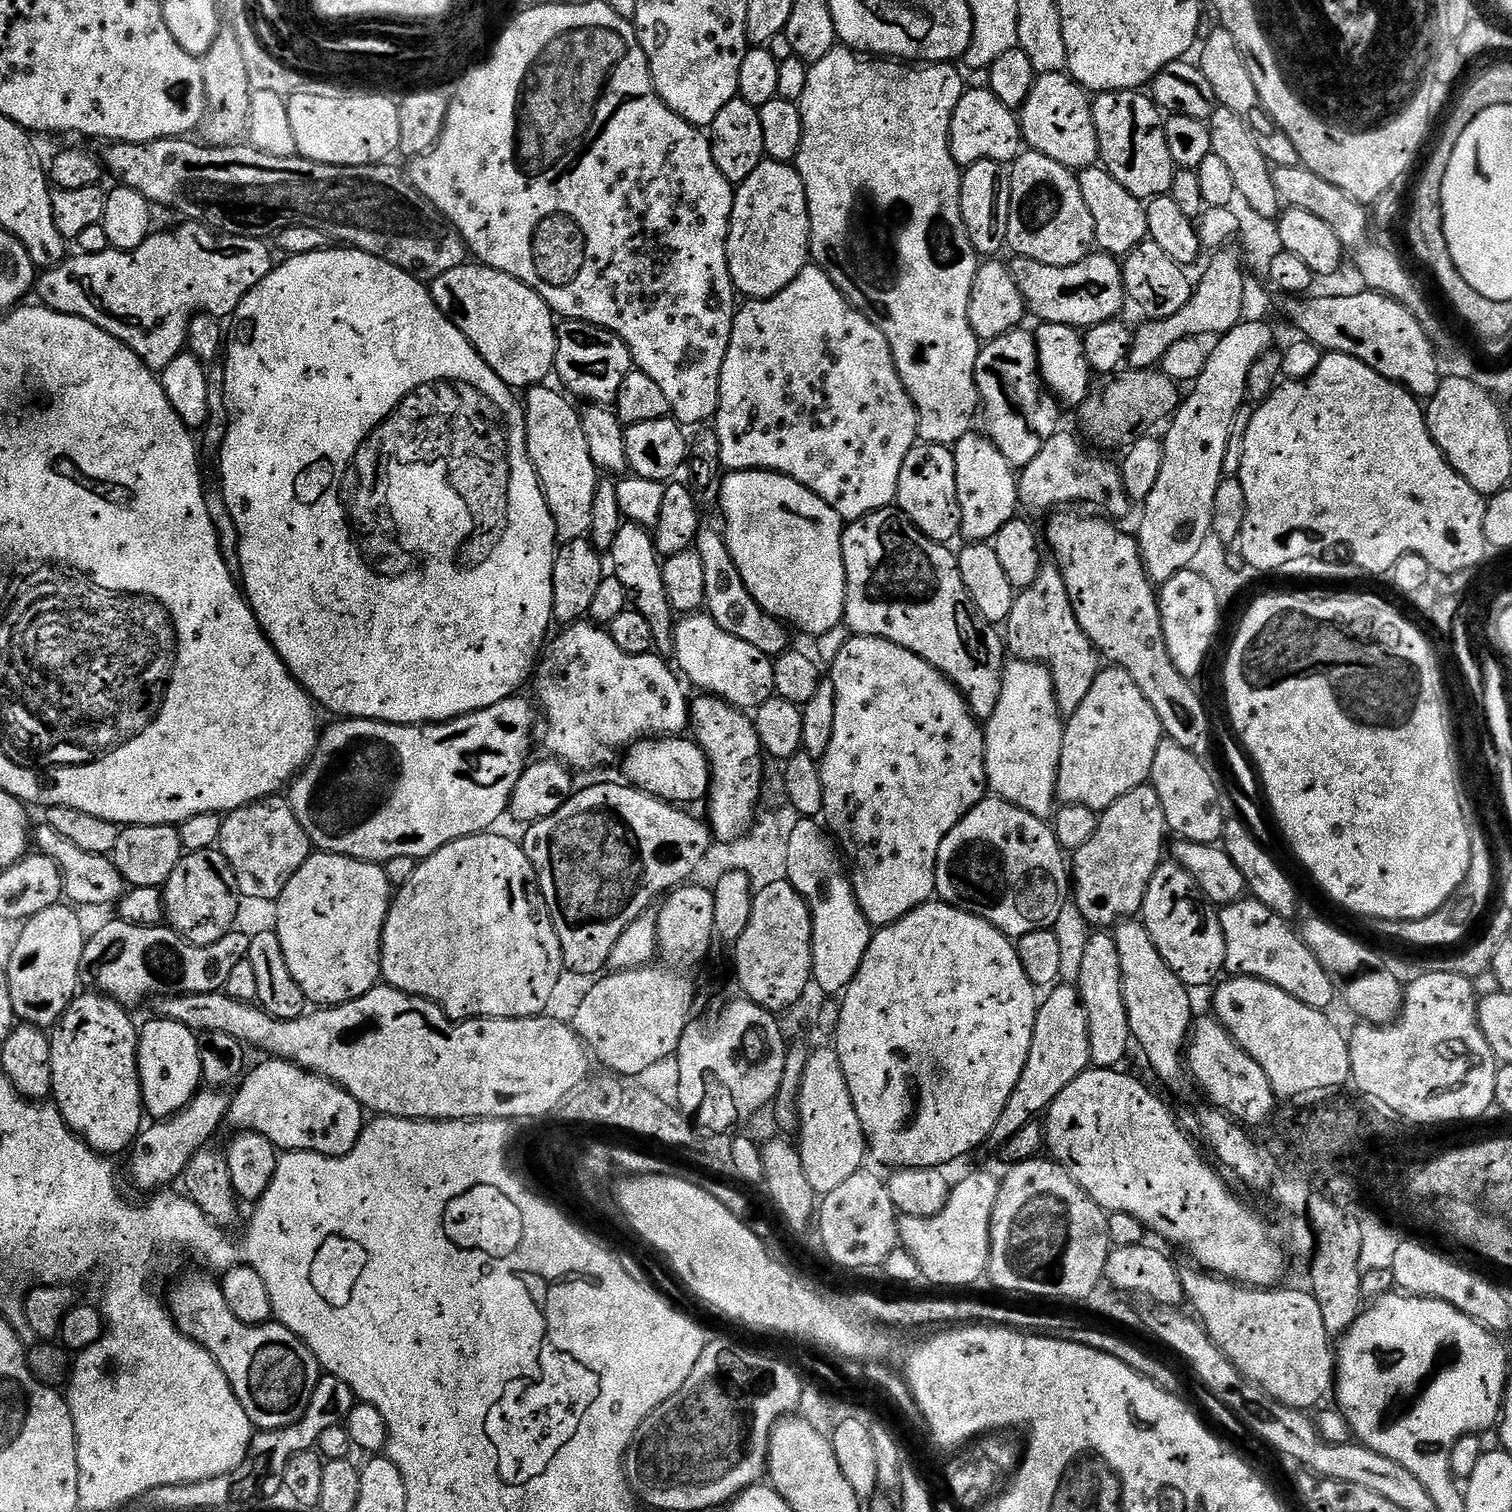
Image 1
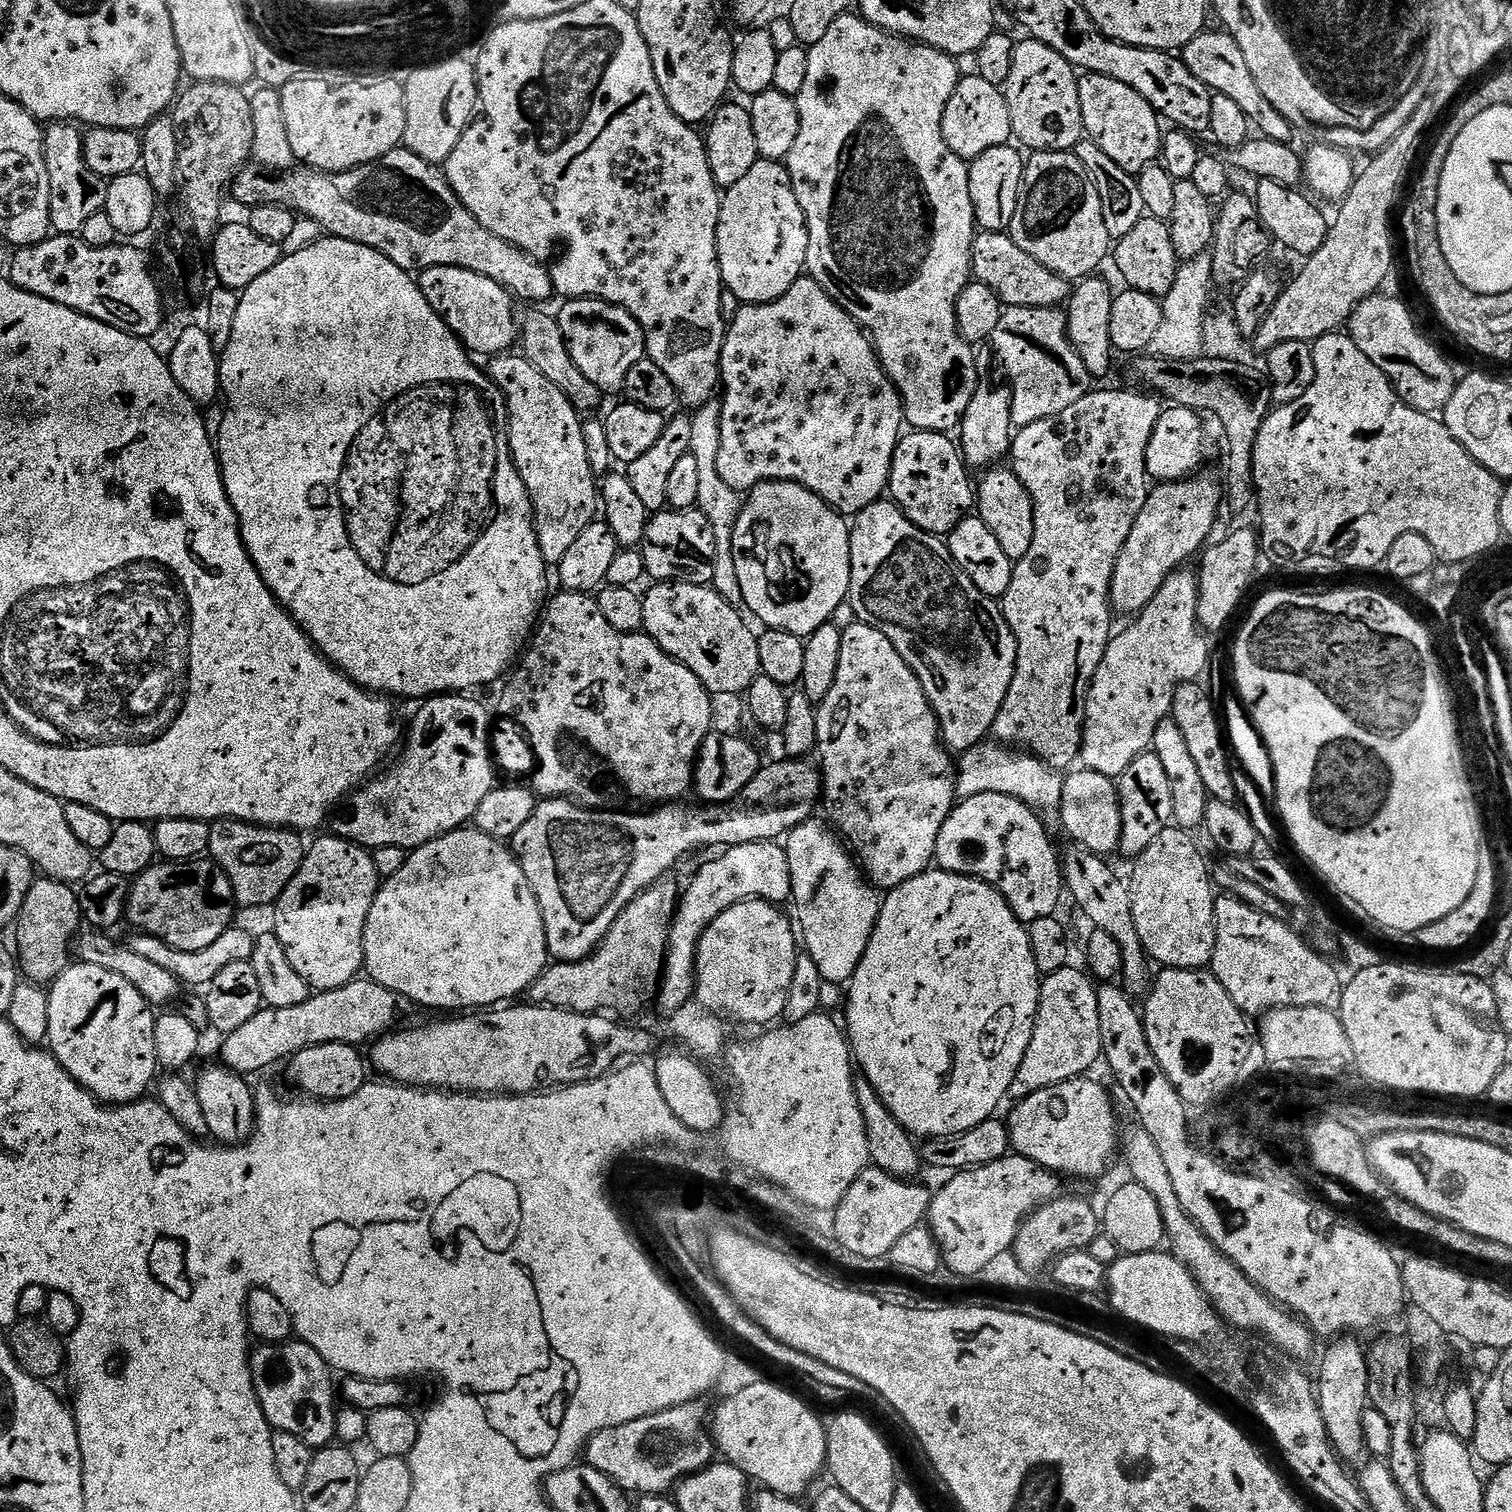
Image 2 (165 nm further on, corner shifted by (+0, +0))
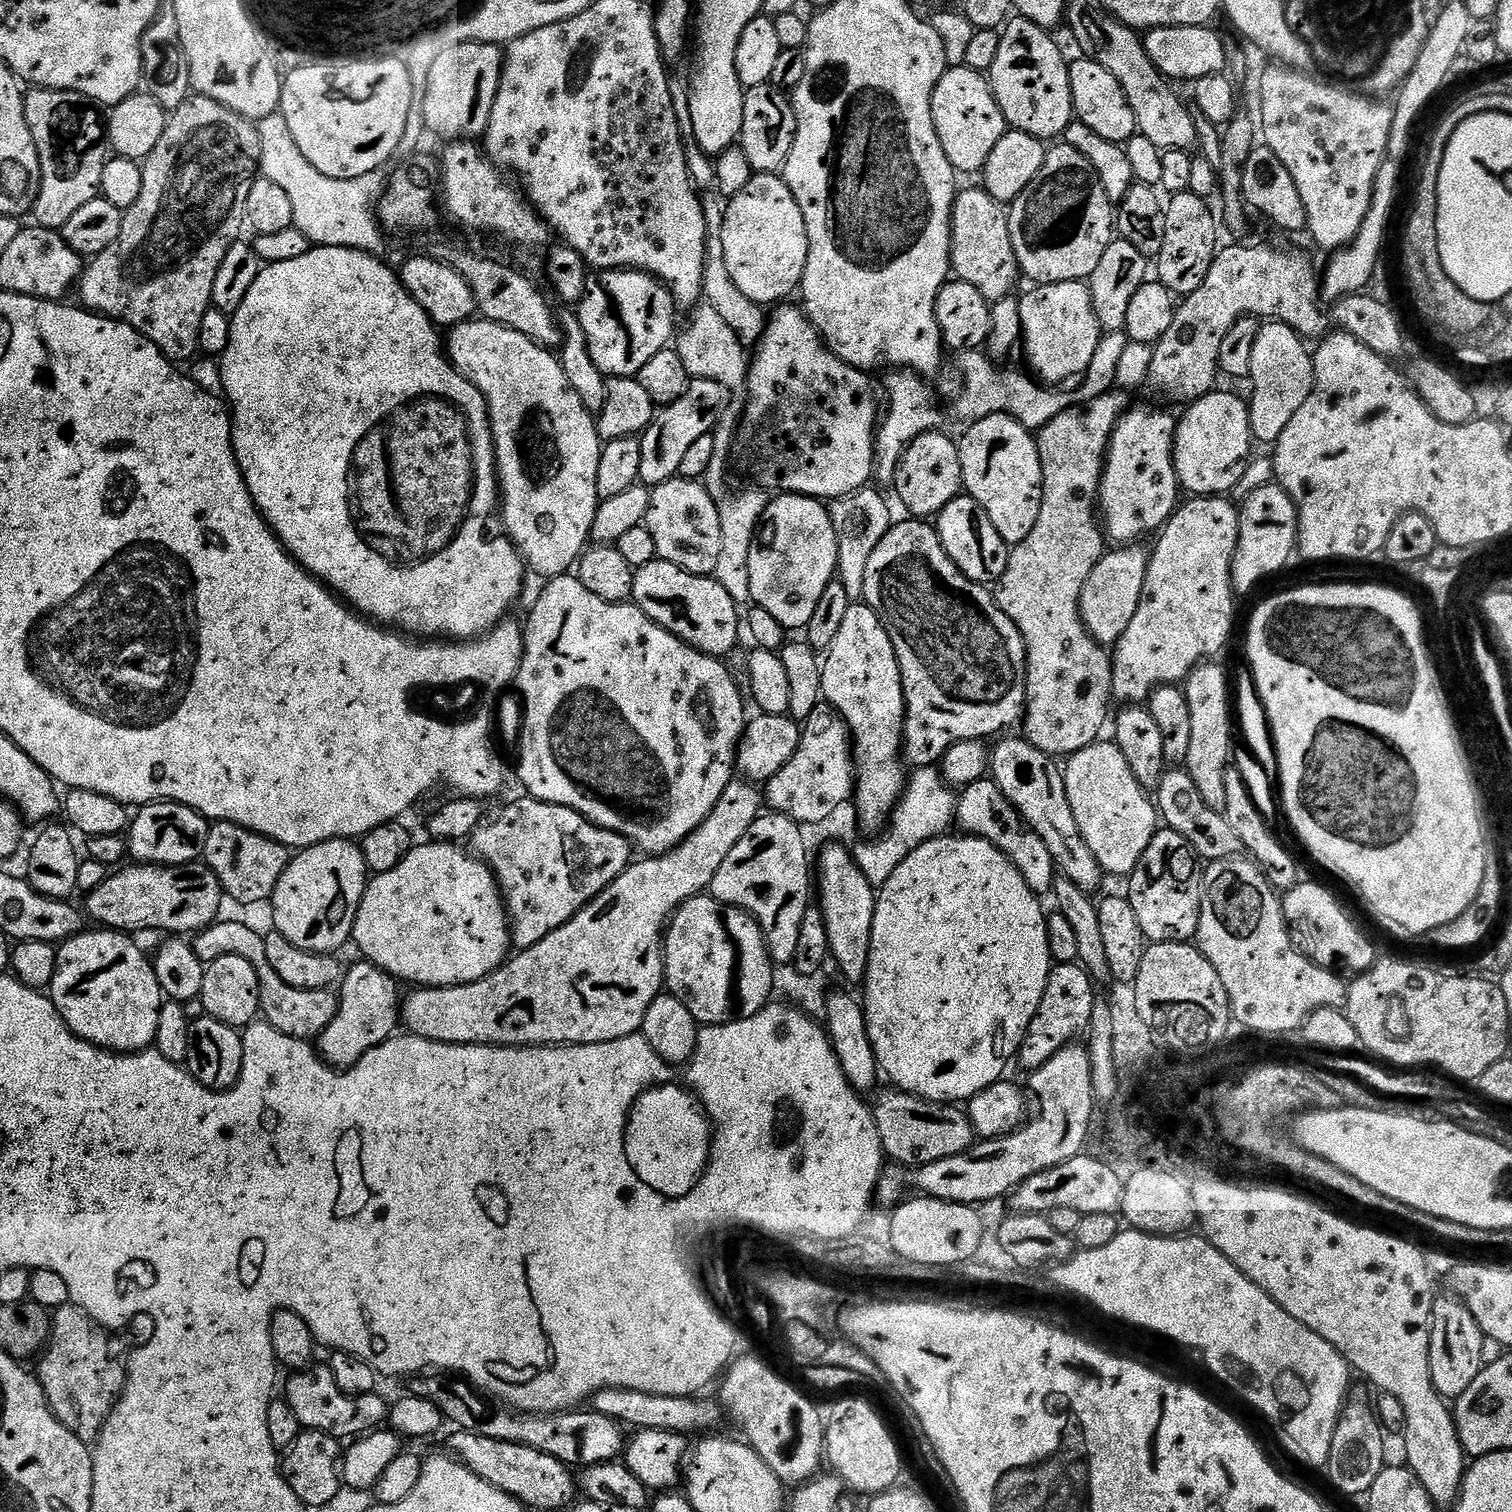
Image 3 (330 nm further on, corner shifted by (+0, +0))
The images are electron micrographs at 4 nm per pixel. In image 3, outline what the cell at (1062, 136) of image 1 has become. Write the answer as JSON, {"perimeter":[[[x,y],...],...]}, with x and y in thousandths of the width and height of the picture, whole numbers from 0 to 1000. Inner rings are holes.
{"perimeter":[[[667,13],[661,21],[660,36],[655,48],[656,62],[667,83],[673,87],[678,87],[691,94],[703,91],[710,81],[707,40],[704,40],[696,24],[694,19],[688,19],[681,13]]]}

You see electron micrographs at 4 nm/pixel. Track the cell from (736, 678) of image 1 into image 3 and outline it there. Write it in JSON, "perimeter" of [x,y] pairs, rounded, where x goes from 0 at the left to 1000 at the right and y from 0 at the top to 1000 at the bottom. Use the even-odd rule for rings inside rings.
{"perimeter":[[[435,369],[433,372],[420,376],[417,399],[424,402],[435,414],[438,414],[441,418],[462,431],[466,431],[468,434],[479,435],[490,425],[491,407],[487,405],[489,405],[488,400],[471,381],[456,380],[443,372]]]}

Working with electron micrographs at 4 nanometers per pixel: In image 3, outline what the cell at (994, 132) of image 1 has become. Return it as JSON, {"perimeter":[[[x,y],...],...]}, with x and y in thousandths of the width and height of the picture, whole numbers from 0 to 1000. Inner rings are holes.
{"perimeter":[[[637,44],[628,44],[623,49],[620,57],[618,57],[616,77],[620,94],[623,94],[626,104],[628,104],[630,110],[635,115],[647,114],[652,104],[655,104],[655,101],[657,100],[657,97],[660,97],[661,93],[668,85],[667,79],[657,65],[654,51]]]}

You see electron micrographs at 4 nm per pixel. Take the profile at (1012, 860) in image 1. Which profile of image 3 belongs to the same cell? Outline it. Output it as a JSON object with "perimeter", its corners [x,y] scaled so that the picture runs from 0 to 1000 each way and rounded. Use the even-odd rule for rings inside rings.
{"perimeter":[[[655,515],[644,517],[641,521],[634,524],[632,530],[631,545],[636,551],[641,553],[649,553],[652,557],[660,560],[668,570],[679,581],[679,586],[686,591],[695,591],[700,581],[700,575],[697,567],[694,567],[694,562],[692,562],[692,557],[687,554],[687,552],[673,538],[673,536],[663,525],[663,522]]]}

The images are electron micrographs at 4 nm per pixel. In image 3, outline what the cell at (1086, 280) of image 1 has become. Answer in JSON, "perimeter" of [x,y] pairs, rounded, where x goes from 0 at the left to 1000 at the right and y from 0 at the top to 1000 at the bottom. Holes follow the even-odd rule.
{"perimeter":[[[650,124],[640,124],[634,128],[630,137],[630,180],[632,185],[642,187],[644,192],[649,194],[654,200],[665,198],[673,192],[672,187],[676,185],[675,174],[671,168],[671,160],[668,160],[667,141],[665,136],[660,134]]]}

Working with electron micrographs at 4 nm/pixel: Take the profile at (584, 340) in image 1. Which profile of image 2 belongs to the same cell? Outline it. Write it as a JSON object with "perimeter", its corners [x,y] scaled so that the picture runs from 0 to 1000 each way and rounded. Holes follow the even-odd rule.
{"perimeter":[[[376,198],[369,206],[370,218],[374,224],[374,229],[377,231],[377,237],[380,237],[380,242],[396,255],[397,260],[409,260],[414,253],[414,247],[419,243],[419,239],[427,237],[427,231],[426,229],[426,219],[423,214],[411,202],[404,201],[400,198]]]}

